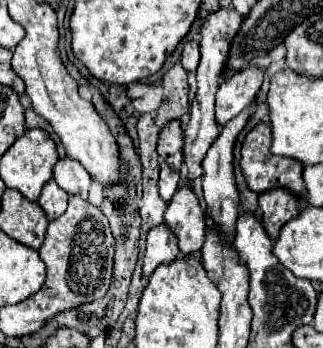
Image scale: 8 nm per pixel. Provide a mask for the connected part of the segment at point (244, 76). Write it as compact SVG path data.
M248 68L222 82L216 94L216 124L224 126L230 118L238 116L248 106L262 86L264 70Z

